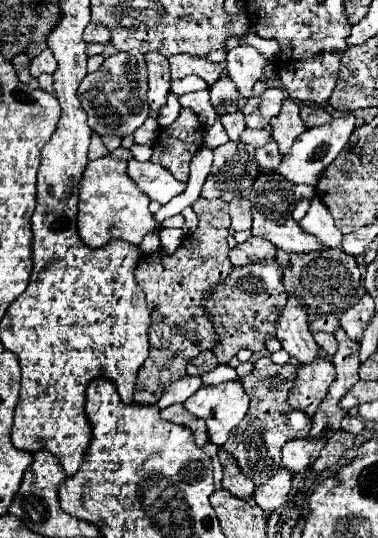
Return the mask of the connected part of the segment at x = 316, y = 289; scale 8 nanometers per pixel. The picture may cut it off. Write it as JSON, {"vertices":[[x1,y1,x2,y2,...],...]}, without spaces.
{"vertices":[[277,249,275,259,283,267,283,285,287,289,287,295,295,297,317,315,343,313,359,301,361,279,357,261,341,249,321,249,311,253,289,253]]}

